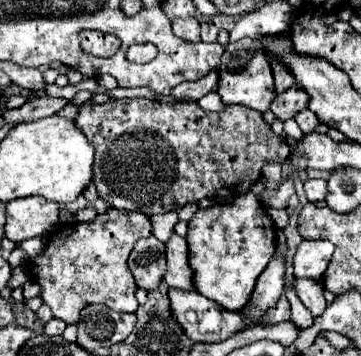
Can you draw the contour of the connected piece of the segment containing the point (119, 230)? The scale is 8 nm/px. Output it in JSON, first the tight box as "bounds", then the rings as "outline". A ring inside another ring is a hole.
{"bounds":[29,208,151,324],"outline":[[[109,208],[97,214],[95,220],[83,224],[69,224],[49,236],[43,254],[31,258],[29,270],[33,280],[43,288],[43,302],[51,308],[53,316],[75,324],[79,312],[93,302],[107,304],[117,312],[135,312],[135,280],[129,272],[127,258],[139,238],[151,236],[151,220],[141,211]]]}

